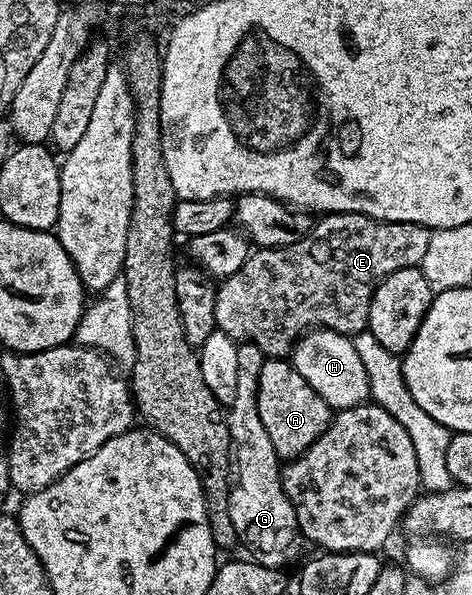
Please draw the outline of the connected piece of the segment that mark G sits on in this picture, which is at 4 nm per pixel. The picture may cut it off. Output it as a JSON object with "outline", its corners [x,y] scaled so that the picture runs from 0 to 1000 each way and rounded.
{"outline":[[[504,578],[504,652],[492,681],[479,689],[483,718],[496,751],[496,815],[483,842],[487,874],[496,874],[500,903],[528,924],[532,936],[551,951],[593,958],[619,931],[619,916],[636,897],[636,882],[623,854],[602,825],[597,776],[585,768],[572,731],[555,719],[555,699],[547,699],[547,632],[564,607],[544,580]]]}

